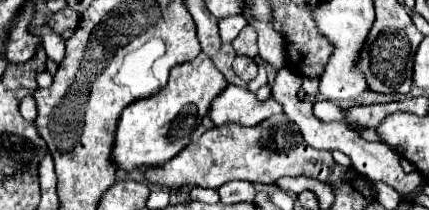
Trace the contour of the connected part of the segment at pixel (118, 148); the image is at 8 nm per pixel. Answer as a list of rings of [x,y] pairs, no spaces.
[[[199,53],[193,61],[171,69],[169,83],[157,95],[133,101],[123,109],[111,151],[113,165],[125,173],[131,173],[137,167],[155,167],[173,159],[191,143],[193,131],[207,115],[211,97],[215,97],[219,89],[223,89],[223,73],[205,53]]]

